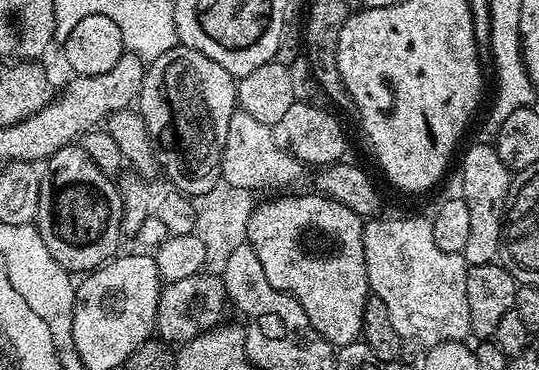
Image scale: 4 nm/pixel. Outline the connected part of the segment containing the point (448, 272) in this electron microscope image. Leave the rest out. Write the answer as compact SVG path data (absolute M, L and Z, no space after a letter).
M372 218L364 224L364 261L366 262L366 270L368 271L369 289L378 297L386 302L386 310L390 310L390 322L394 322L394 330L398 330L398 334L405 341L417 340L423 346L431 346L433 344L442 344L445 340L465 339L464 335L470 332L470 314L466 306L466 274L469 265L464 263L464 257L460 254L446 254L442 250L438 250L438 246L434 246L434 234L432 233L432 225L427 219L424 220L380 220L381 218Z

